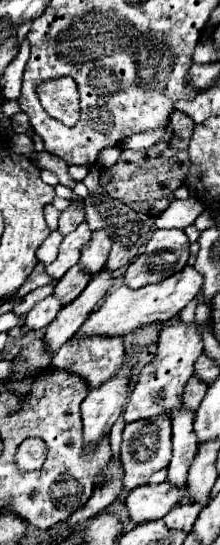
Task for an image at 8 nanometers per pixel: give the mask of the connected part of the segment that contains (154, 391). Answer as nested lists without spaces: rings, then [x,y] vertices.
[[[182,320],[176,324],[164,326],[158,338],[158,352],[150,364],[142,368],[138,374],[138,382],[132,390],[132,396],[124,410],[126,424],[136,420],[150,420],[154,416],[172,416],[178,408],[182,408],[182,394],[186,382],[194,376],[194,364],[202,354],[202,338],[196,332],[196,326],[186,326]]]

